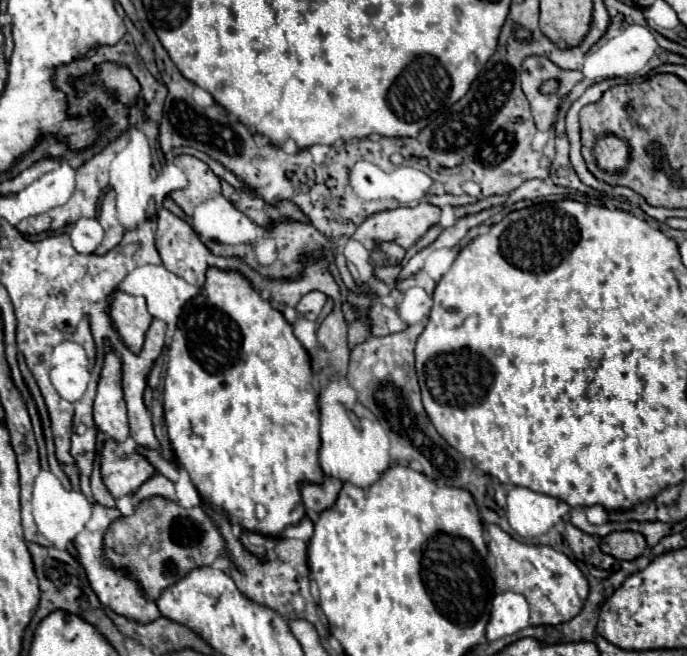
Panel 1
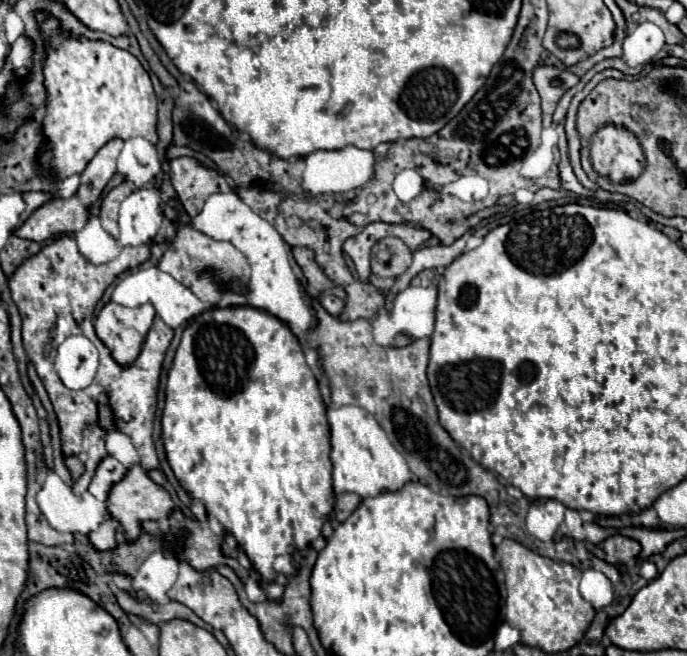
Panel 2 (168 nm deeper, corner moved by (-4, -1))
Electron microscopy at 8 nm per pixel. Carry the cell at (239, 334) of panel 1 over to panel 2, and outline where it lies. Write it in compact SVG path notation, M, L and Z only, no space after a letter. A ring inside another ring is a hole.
M230 306L230 308L214 308L212 312L202 312L190 322L190 326L182 334L182 342L176 350L172 368L168 372L166 406L162 414L162 442L164 442L168 464L172 472L176 474L176 478L180 480L186 494L196 498L200 504L204 504L206 512L214 516L226 528L226 532L238 540L252 568L260 574L264 582L274 582L278 574L292 576L298 572L304 558L302 552L312 544L312 540L316 540L322 534L322 524L330 516L334 506L330 430L326 422L326 406L322 402L318 382L306 364L302 346L280 318L252 306Z

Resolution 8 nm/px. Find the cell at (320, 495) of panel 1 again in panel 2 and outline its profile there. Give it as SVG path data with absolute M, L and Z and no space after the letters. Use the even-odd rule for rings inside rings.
M340 494L336 496L336 510L334 510L334 518L338 522L344 522L358 506L360 506L360 496L356 494Z

